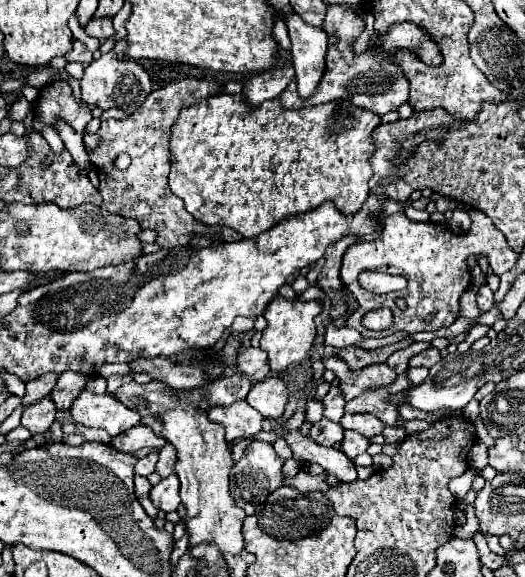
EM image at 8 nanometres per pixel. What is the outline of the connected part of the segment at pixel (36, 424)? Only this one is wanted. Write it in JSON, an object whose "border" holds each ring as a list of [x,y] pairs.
{"border":[[[42,397],[38,399],[36,403],[32,405],[26,405],[24,407],[24,413],[22,413],[22,425],[28,427],[28,431],[34,435],[34,433],[44,433],[52,421],[54,421],[54,415],[56,415],[56,405],[50,397]]]}

